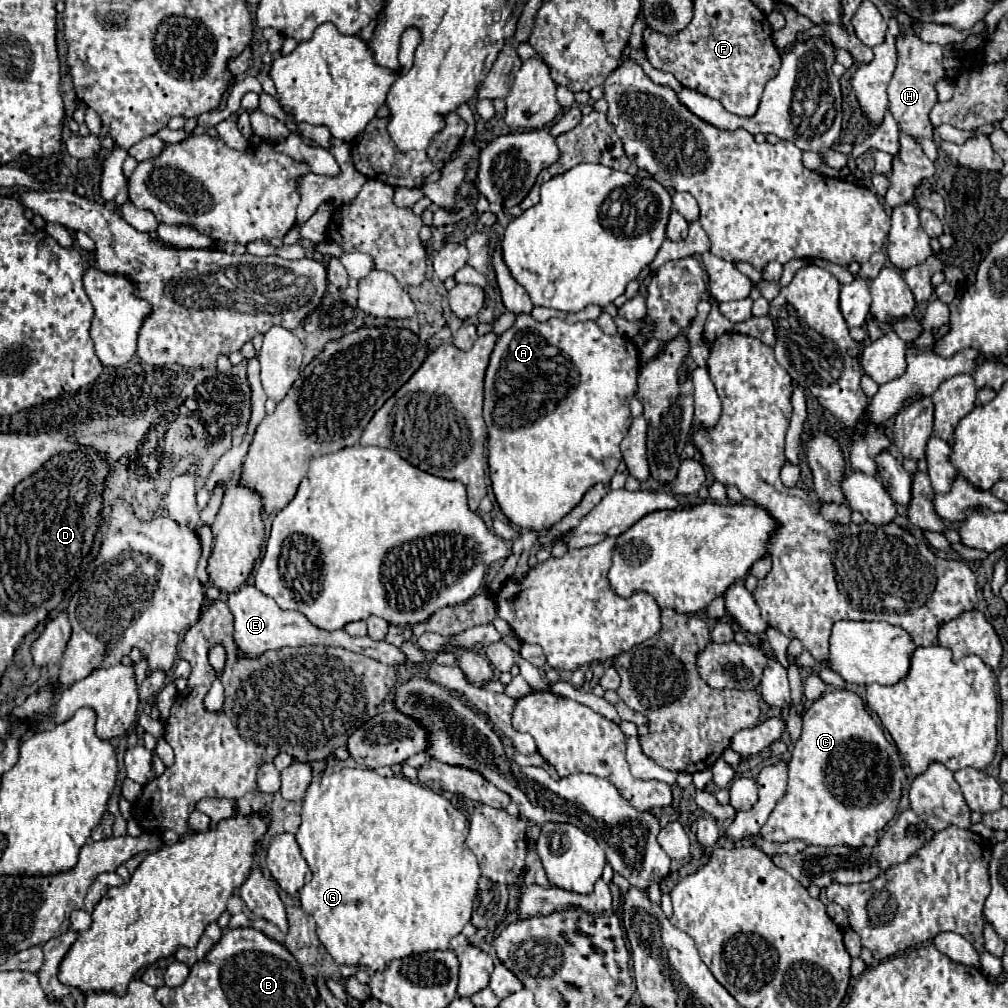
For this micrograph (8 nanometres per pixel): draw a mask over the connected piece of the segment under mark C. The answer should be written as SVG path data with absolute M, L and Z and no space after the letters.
M833 689L821 695L805 713L803 713L803 731L795 743L793 757L789 761L789 785L785 797L777 803L769 821L761 829L765 841L789 841L803 839L807 845L847 845L863 847L875 845L879 833L895 817L899 797L901 797L901 779L905 771L901 767L901 757L895 745L891 745L883 729L867 713L859 695L851 689Z

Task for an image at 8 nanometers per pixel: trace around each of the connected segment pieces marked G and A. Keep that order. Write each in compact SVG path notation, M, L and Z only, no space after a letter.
M341 769L337 773L323 775L319 781L311 781L303 799L303 811L301 811L301 827L297 831L297 845L301 849L303 859L307 861L313 877L309 883L303 885L299 891L301 909L309 913L317 923L317 937L329 951L329 955L341 963L341 965L363 965L367 969L385 971L393 959L403 959L415 953L425 951L437 951L437 949L449 949L449 941L463 931L465 923L471 919L473 901L477 895L477 883L479 883L479 863L471 849L467 849L465 839L469 835L469 821L465 815L455 809L443 795L431 791L429 787L423 787L419 783L411 783L405 777L381 777L371 769Z
M517 315L515 323L511 329L507 329L499 339L497 345L491 353L491 361L485 373L485 407L483 407L483 417L489 429L489 441L487 441L487 459L489 459L489 473L491 473L491 483L493 483L493 493L495 499L505 513L505 517L523 529L549 529L557 521L561 521L591 489L595 483L609 485L611 477L615 475L619 463L621 463L621 451L619 443L627 435L627 429L631 425L631 411L629 411L629 401L637 391L637 375L639 375L639 351L635 343L623 335L605 335L595 321L581 321L581 323L567 323L563 319L549 319L545 323L535 321L531 315Z

